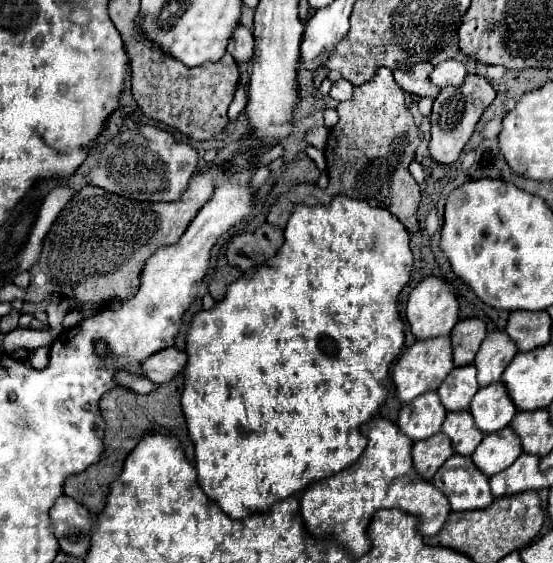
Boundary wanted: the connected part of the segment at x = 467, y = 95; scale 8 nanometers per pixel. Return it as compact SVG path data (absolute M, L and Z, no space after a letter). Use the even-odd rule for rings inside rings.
M467 74L465 82L461 86L451 86L451 88L443 88L441 94L435 98L433 102L433 112L431 112L431 140L429 140L429 152L431 158L439 164L453 164L463 146L469 142L475 124L479 122L481 114L485 112L485 108L495 100L495 90L491 86L491 82L483 76L477 74Z

